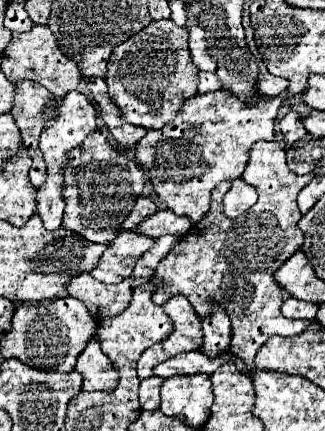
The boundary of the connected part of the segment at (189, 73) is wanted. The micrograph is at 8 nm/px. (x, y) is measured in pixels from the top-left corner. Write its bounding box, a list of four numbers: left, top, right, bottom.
[106,20,198,130]

